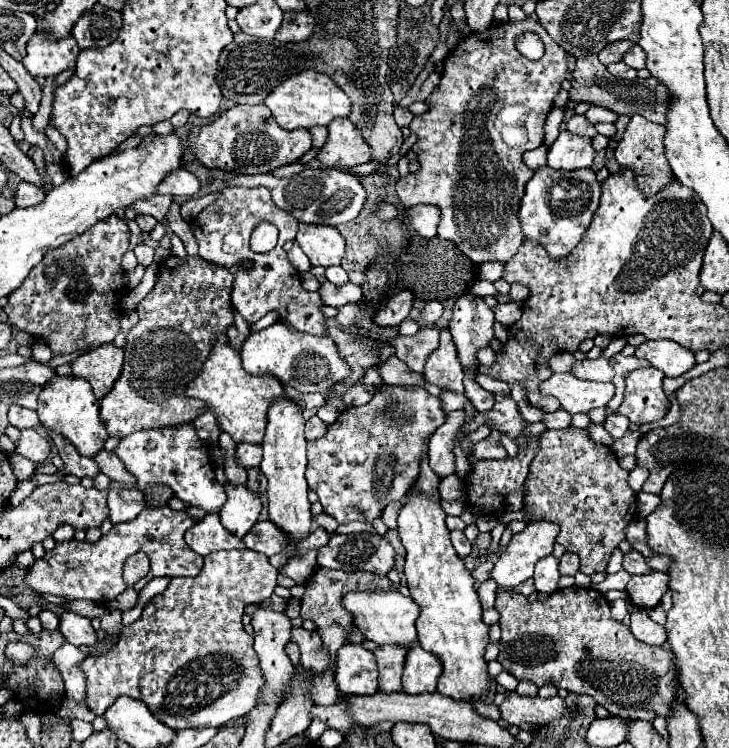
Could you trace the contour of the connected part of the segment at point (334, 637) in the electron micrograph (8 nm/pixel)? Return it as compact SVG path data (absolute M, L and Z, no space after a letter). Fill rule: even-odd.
M319 568L305 584L305 594L301 598L301 618L313 620L319 626L319 636L323 638L323 646L329 650L331 660L335 660L337 650L347 642L349 630L353 628L353 616L341 606L341 598L353 590L391 590L391 582L385 576L375 576L369 572L343 572Z

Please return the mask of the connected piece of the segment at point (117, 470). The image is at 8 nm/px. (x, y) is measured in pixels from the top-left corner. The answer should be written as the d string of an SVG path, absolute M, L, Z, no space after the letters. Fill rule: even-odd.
M101 450L101 452L97 452L95 462L97 462L99 470L105 476L109 476L111 480L119 480L119 482L133 482L135 480L135 476L125 470L125 466L121 464L121 460L119 460L119 456L115 452Z

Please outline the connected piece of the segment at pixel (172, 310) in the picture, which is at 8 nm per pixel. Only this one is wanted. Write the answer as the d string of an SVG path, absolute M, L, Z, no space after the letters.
M169 256L159 266L155 288L137 304L139 324L131 328L125 342L125 364L113 392L99 400L99 416L107 432L125 438L147 428L185 424L207 412L207 406L185 396L185 388L201 372L211 352L211 340L233 324L231 286L233 274L227 268L205 262L199 256L181 260Z

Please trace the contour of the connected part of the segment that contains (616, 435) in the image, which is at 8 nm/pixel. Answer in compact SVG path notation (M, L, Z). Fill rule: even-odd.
M613 414L603 422L603 426L611 434L613 440L619 440L629 430L629 420L625 420L625 416L621 416L621 414Z

